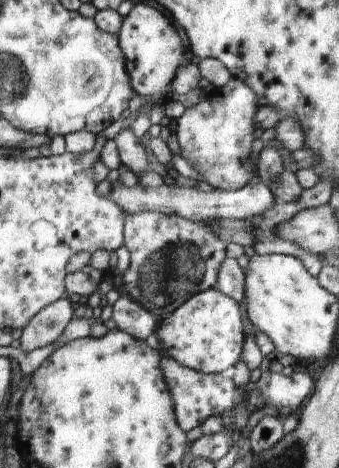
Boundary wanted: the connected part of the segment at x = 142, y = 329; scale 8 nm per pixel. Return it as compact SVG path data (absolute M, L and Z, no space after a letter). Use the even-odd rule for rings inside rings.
M120 296L112 307L112 318L116 329L121 330L121 332L143 341L149 334L156 332L158 325L153 315L132 298Z

